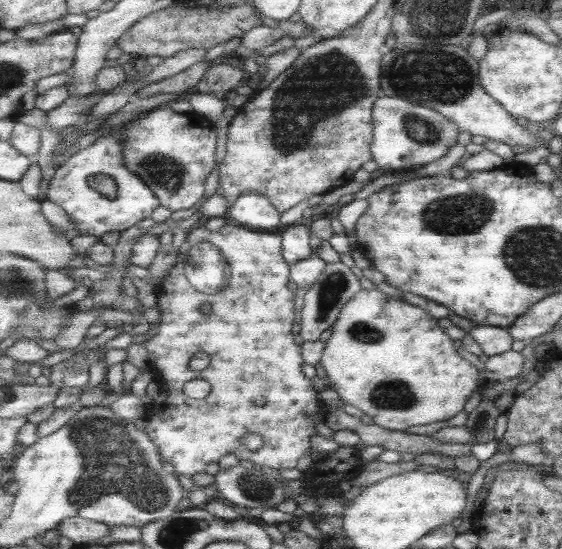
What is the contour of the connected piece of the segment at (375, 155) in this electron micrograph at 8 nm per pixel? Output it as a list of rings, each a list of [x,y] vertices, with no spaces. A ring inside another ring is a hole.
[[[383,95],[372,108],[373,137],[370,143],[372,161],[380,172],[404,171],[422,167],[444,156],[458,144],[461,130],[436,110]]]

